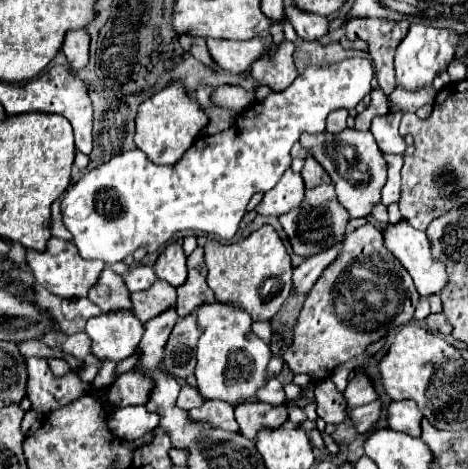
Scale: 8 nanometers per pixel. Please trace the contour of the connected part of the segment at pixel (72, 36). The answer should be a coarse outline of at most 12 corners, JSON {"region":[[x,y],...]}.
{"region":[[89,32],[65,34],[63,52],[73,70],[89,60]]}

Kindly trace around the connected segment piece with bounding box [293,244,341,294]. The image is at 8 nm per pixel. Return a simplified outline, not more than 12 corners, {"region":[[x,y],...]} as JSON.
{"region":[[341,244],[293,270],[293,292],[307,294],[337,258]]}

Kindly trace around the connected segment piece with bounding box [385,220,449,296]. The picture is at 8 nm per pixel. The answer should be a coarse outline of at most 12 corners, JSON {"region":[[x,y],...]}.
{"region":[[389,224],[385,246],[421,296],[443,292],[445,262],[425,232]]}

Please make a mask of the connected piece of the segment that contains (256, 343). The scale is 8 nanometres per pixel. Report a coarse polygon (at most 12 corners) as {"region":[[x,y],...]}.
{"region":[[197,308],[197,390],[233,406],[267,384],[249,314]]}

